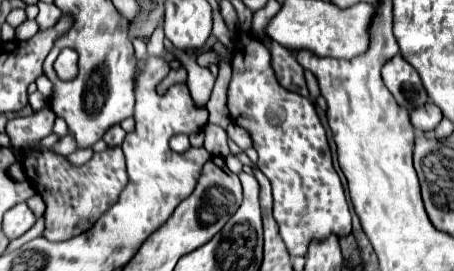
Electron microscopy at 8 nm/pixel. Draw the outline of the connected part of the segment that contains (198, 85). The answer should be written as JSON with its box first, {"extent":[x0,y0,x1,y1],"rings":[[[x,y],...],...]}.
{"extent":[181,53,215,105],"rings":[[[185,53],[185,59],[181,59],[185,69],[189,71],[189,79],[187,79],[187,87],[191,91],[191,97],[197,105],[205,105],[209,101],[209,95],[213,91],[213,85],[215,85],[215,75],[207,69],[207,67],[201,67],[197,65],[195,57],[189,57]]]}

